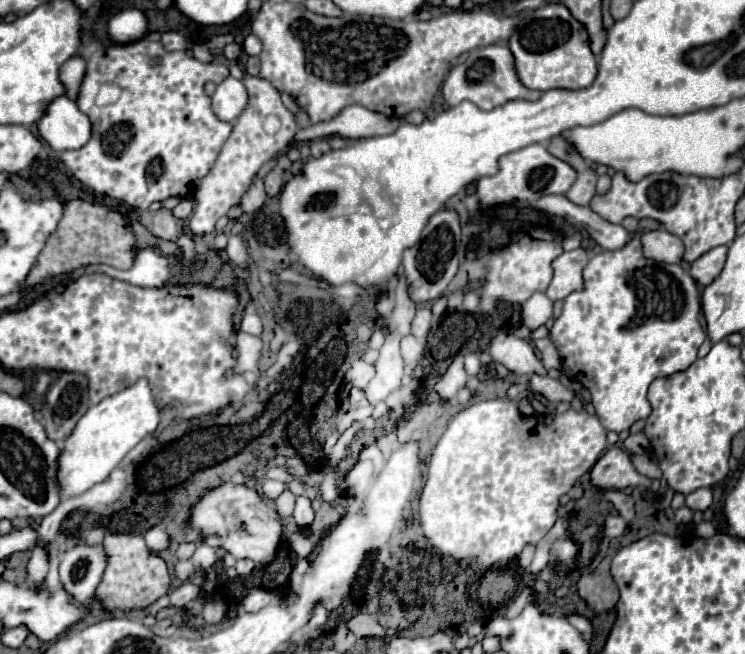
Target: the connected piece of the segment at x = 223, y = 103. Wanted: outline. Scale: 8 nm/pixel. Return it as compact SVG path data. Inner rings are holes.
M225 78L215 94L213 94L213 102L211 102L211 108L215 112L215 116L223 122L235 122L243 108L247 106L247 90L243 86L241 80L235 80L235 78Z

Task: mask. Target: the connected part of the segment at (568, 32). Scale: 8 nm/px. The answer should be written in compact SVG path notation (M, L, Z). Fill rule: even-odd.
M547 4L525 14L523 20L519 20L519 28L511 34L509 48L521 84L531 90L581 90L591 86L597 76L597 62L589 48L587 30L563 4Z

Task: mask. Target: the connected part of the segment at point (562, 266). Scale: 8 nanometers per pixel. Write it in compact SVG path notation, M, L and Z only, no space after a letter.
M583 248L563 252L553 260L553 280L547 288L547 298L551 300L563 300L571 292L583 288L583 278L581 272L587 264L587 252Z

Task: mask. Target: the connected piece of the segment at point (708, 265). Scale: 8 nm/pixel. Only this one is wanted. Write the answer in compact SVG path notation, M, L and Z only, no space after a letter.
M717 246L705 252L691 264L691 276L703 286L711 284L711 280L715 280L715 276L719 276L719 272L723 270L725 258L727 258L727 246Z

